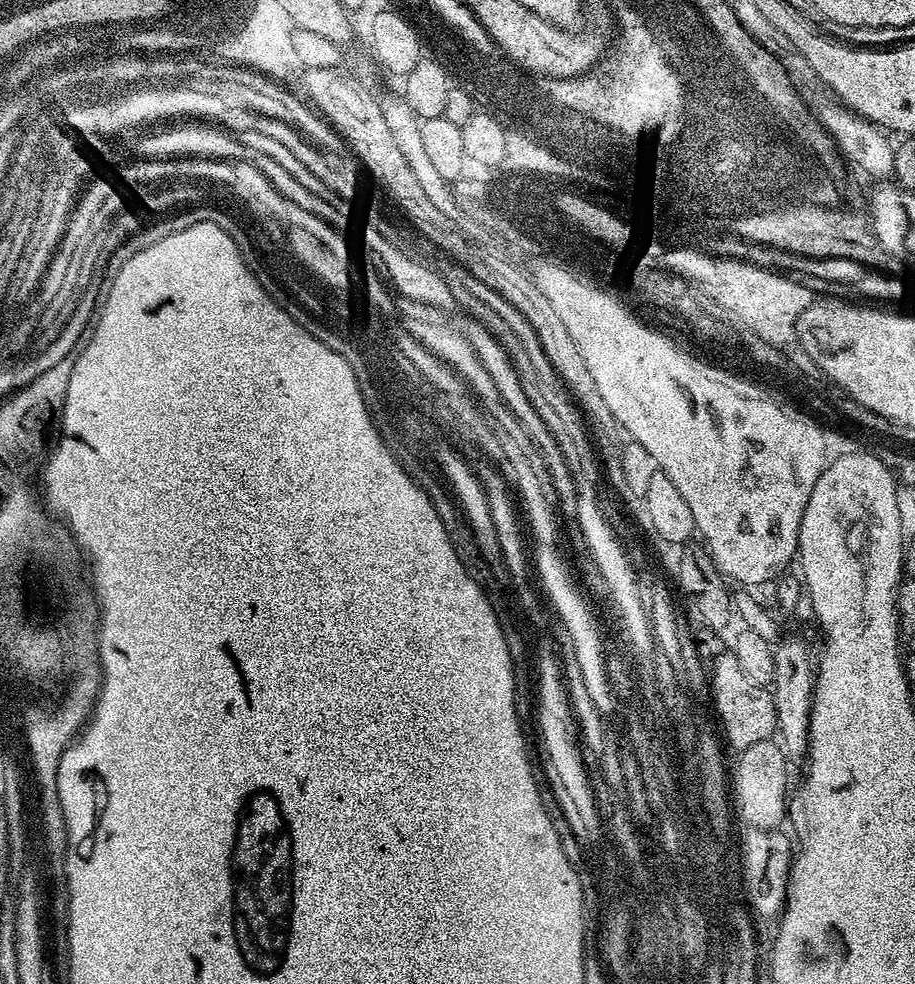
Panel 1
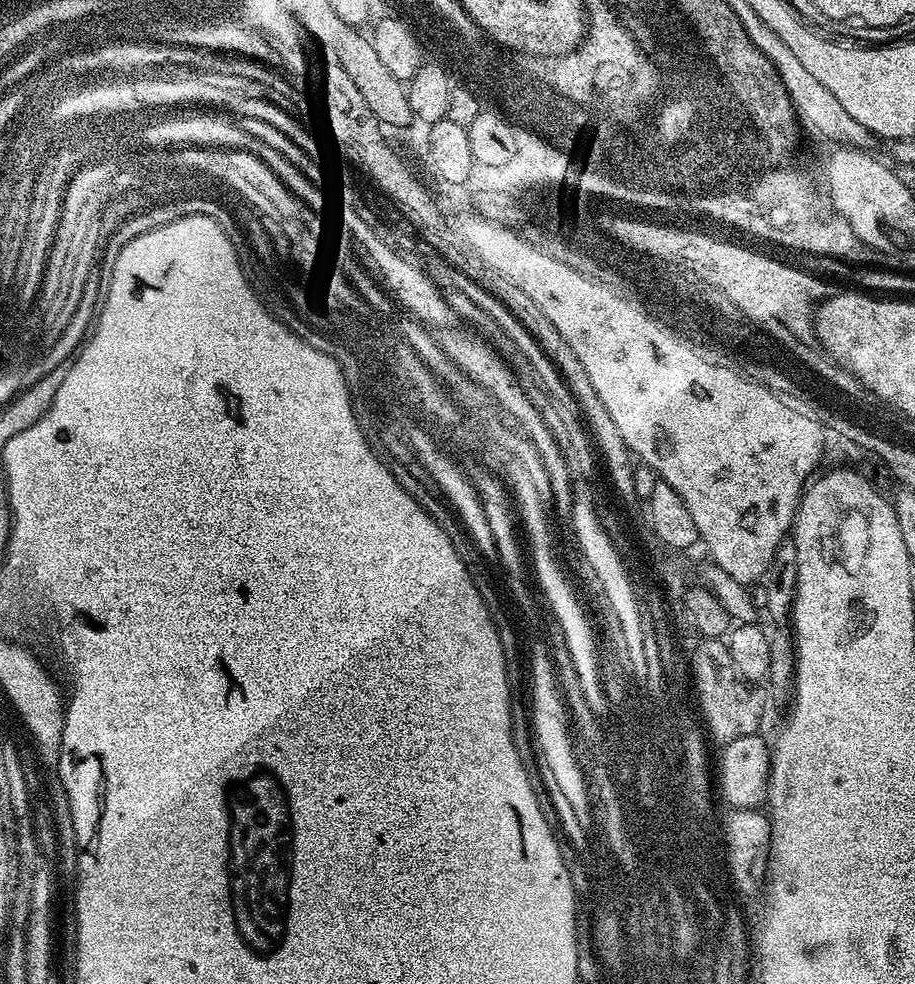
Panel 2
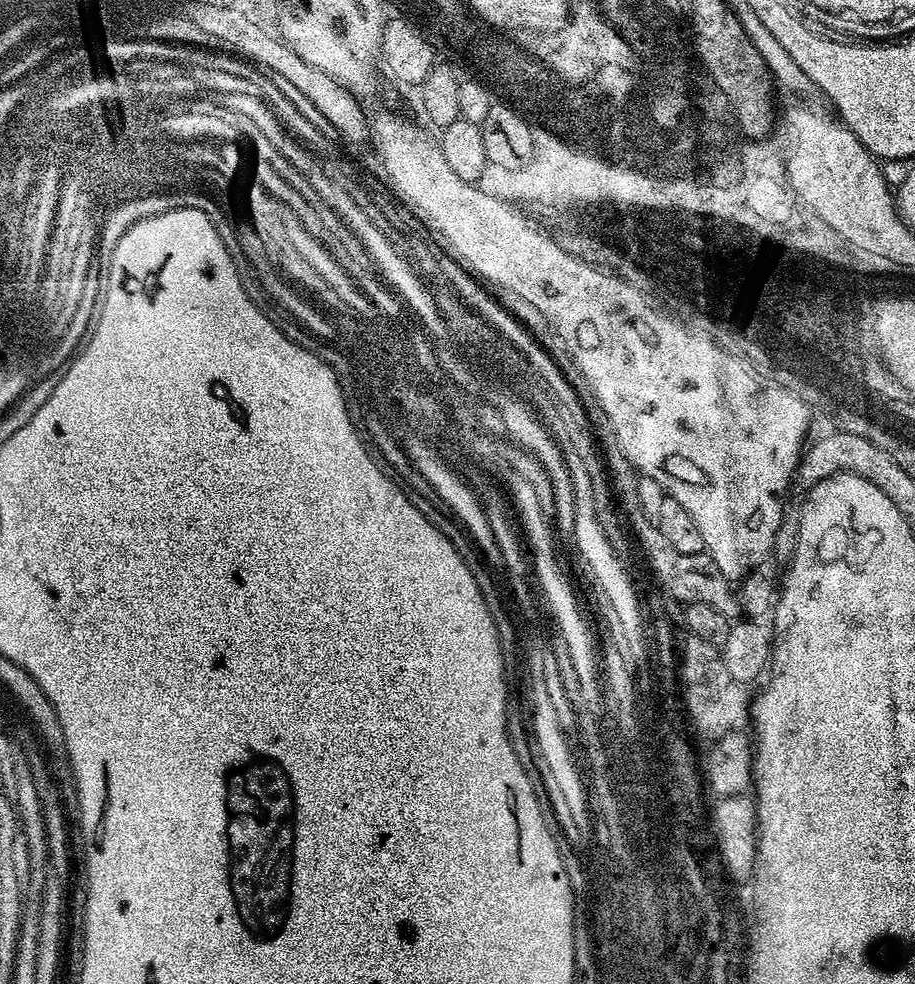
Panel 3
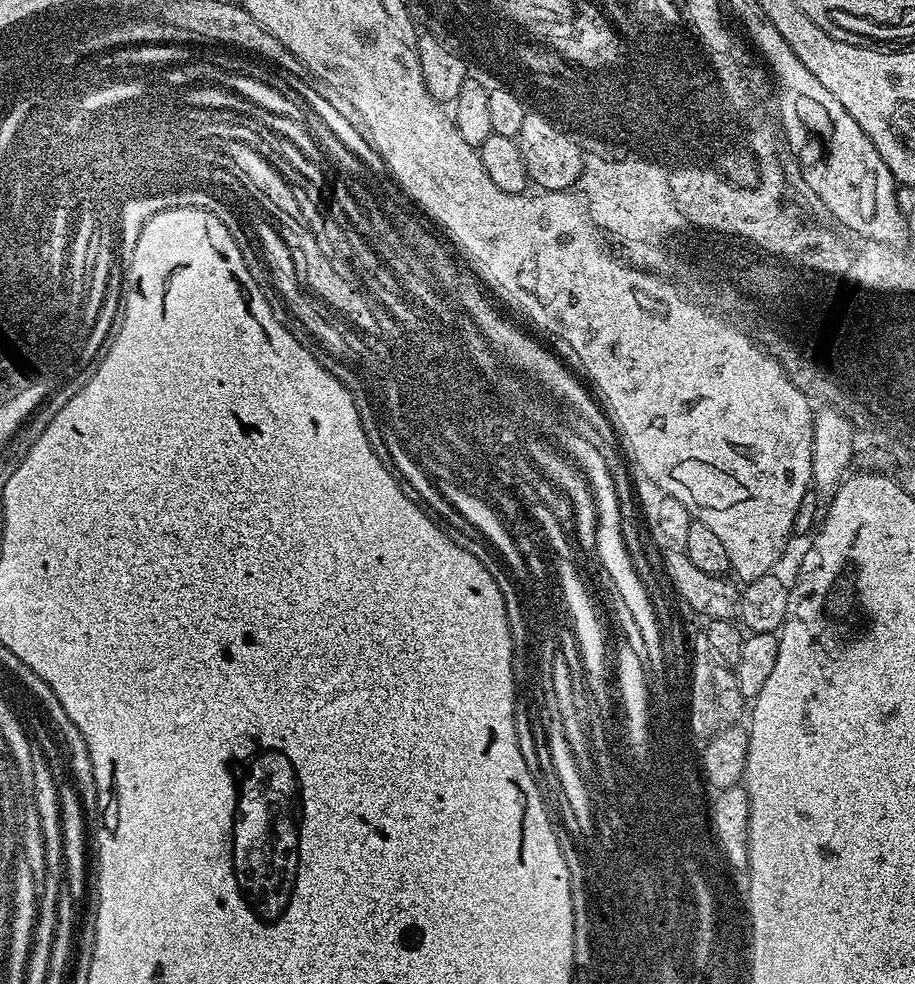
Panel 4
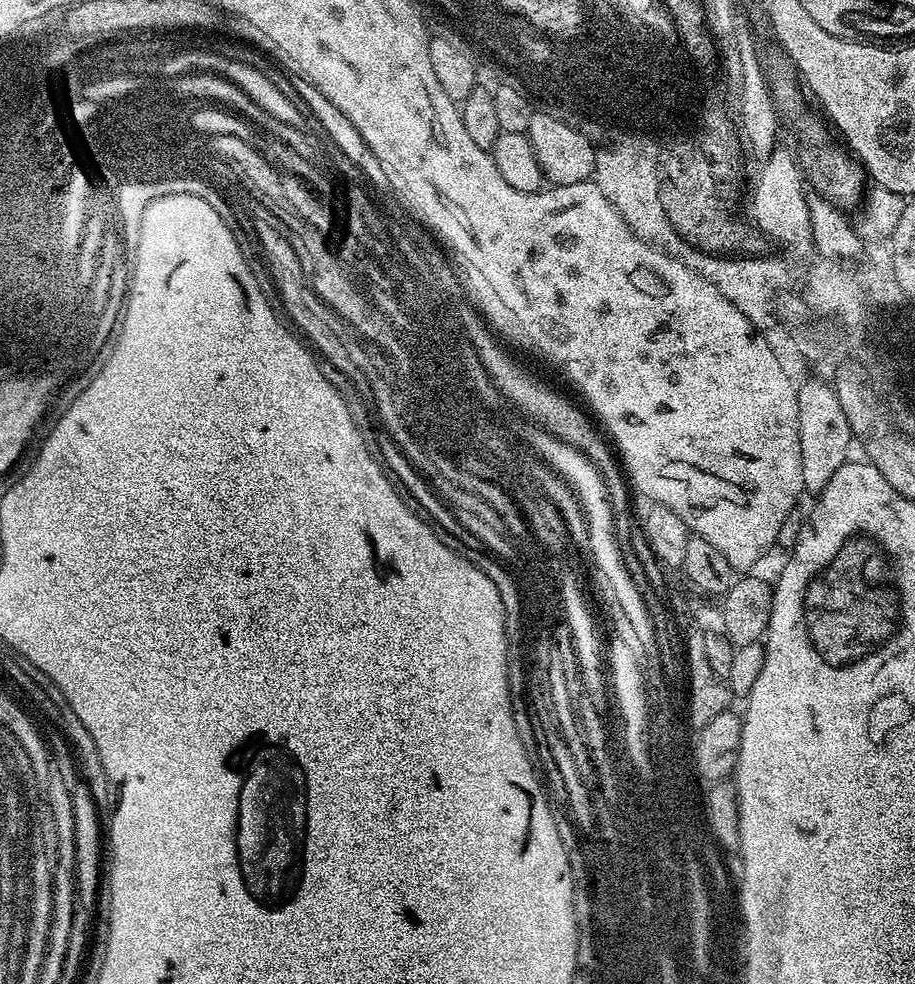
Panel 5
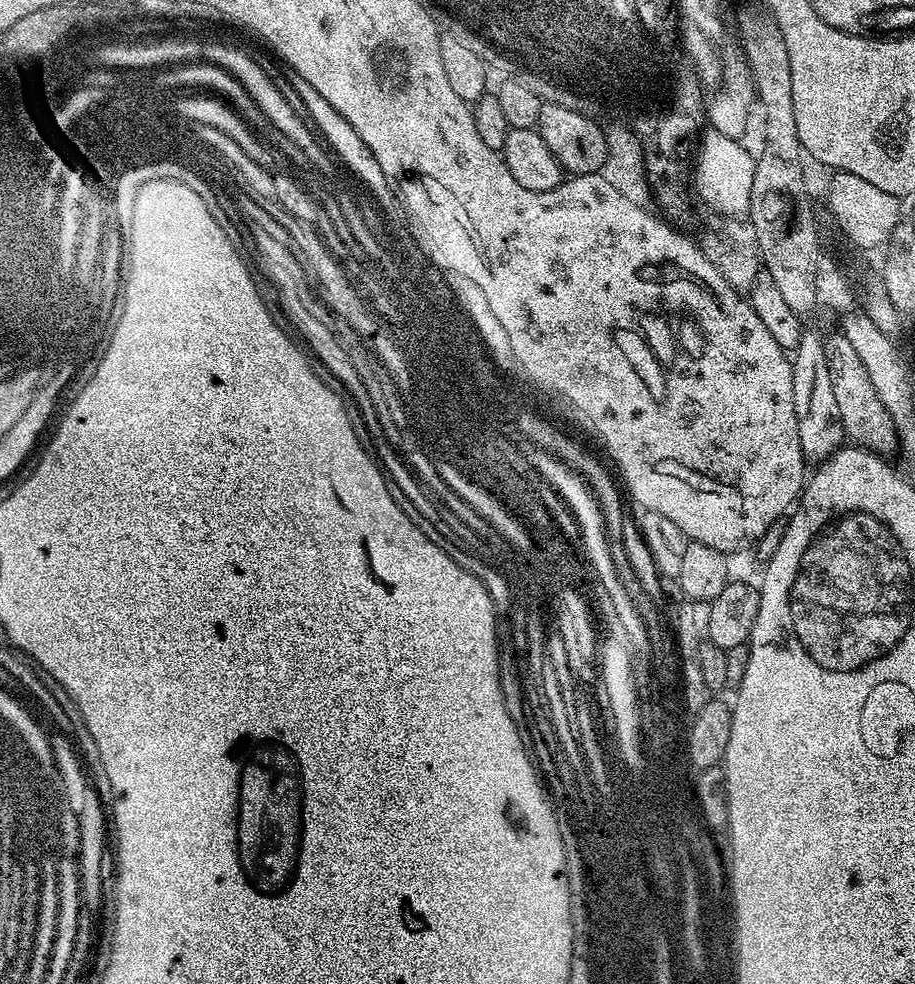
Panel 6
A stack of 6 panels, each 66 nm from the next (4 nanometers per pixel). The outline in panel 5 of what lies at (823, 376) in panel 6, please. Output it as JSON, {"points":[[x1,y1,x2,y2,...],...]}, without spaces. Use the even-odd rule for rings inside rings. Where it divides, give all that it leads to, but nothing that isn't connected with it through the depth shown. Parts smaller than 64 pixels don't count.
{"points":[[812,374,812,377,809,380,799,381,796,397,799,398,798,402,798,422,800,423,800,449,802,450,802,462,804,463,804,483,805,485,814,486,813,489,819,490,827,484,828,480,832,476,832,473,836,471,837,468,840,467,841,464,845,463,846,456,844,456,844,451,847,450,848,447,851,446,852,442,854,442,854,435,851,430,850,422,847,421,846,416,843,414,842,406,839,405,839,400,833,392,833,387,831,383,827,379,819,380,821,378,819,375]]}

